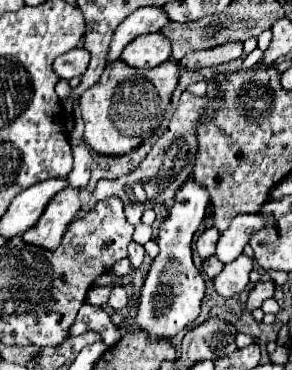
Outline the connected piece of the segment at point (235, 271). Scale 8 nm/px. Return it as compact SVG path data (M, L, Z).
M242 254L238 260L226 264L224 270L214 278L216 292L226 298L240 294L250 282L252 268L254 268L254 262L246 254Z

